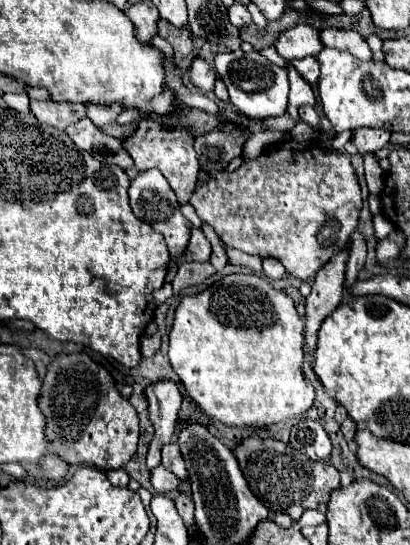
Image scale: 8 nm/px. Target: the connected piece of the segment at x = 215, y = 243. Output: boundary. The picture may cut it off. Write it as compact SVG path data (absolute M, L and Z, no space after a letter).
M207 228L207 230L203 230L205 232L205 236L207 236L207 240L211 242L211 246L213 246L213 254L211 254L211 264L213 264L213 268L215 270L223 270L225 268L225 264L227 264L227 256L225 256L225 250L223 250L223 246L221 246L221 240L217 238L219 234L211 234L213 230L211 228Z

